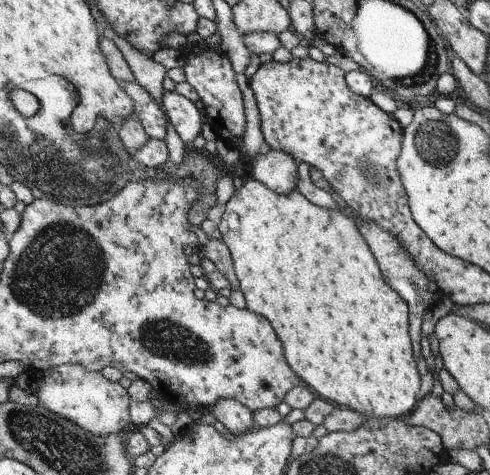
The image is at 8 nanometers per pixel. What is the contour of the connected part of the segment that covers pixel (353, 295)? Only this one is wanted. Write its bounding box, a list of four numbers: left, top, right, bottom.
[219,179,420,418]

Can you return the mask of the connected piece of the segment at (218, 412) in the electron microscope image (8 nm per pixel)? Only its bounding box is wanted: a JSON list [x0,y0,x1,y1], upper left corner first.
[206,399,257,435]

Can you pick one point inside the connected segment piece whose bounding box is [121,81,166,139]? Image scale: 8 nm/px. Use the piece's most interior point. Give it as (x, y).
(145, 108)

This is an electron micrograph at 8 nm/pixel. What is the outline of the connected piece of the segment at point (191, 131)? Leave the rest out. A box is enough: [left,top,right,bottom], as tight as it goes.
[162,90,202,147]

